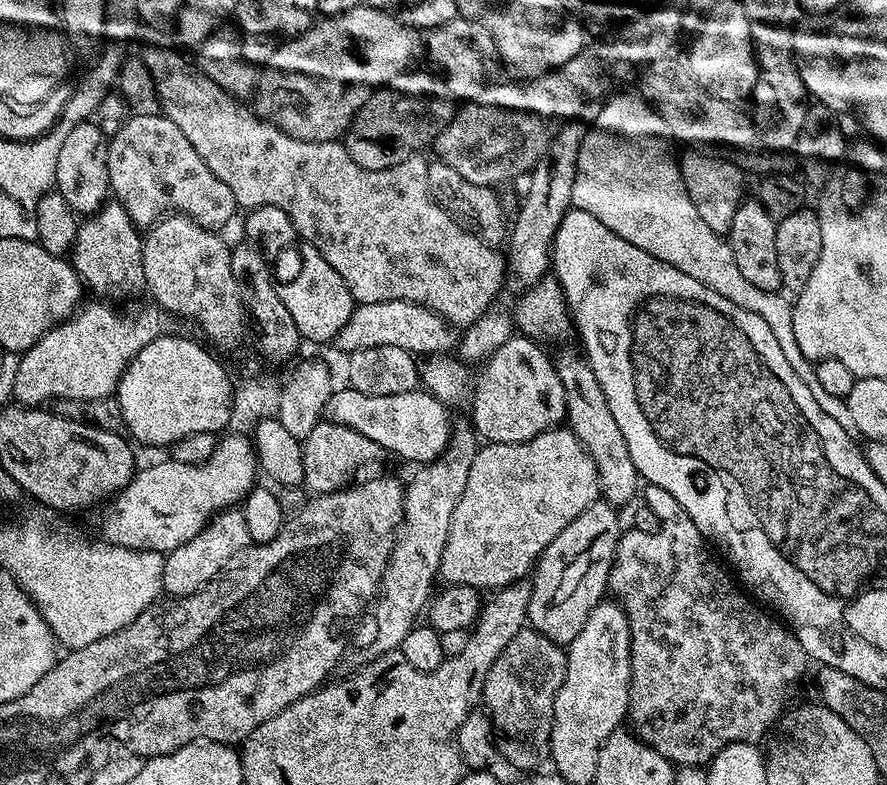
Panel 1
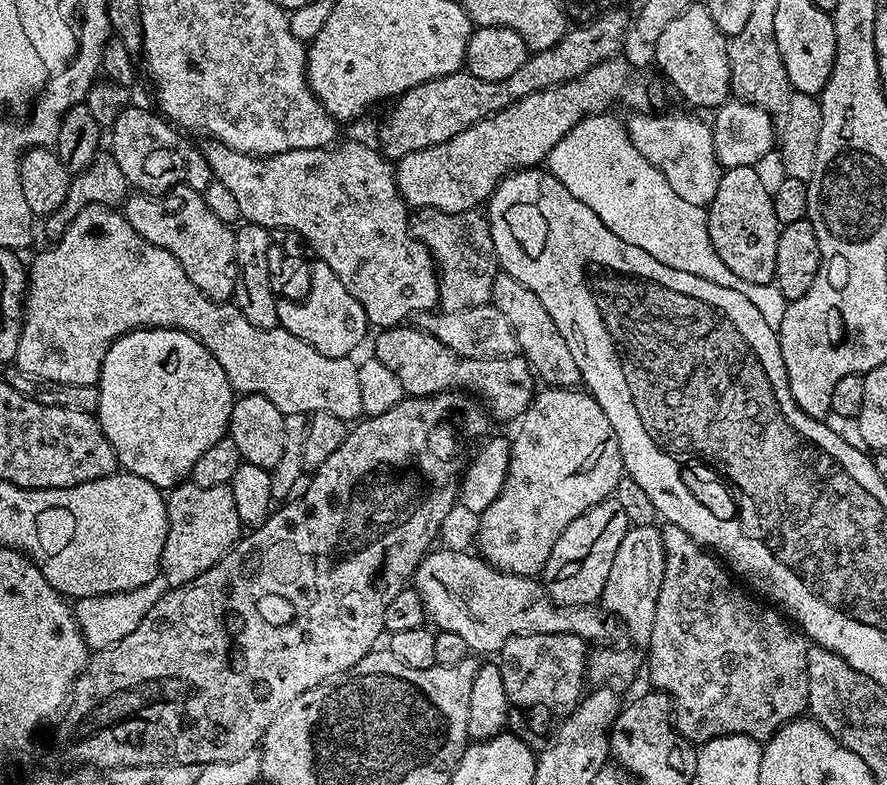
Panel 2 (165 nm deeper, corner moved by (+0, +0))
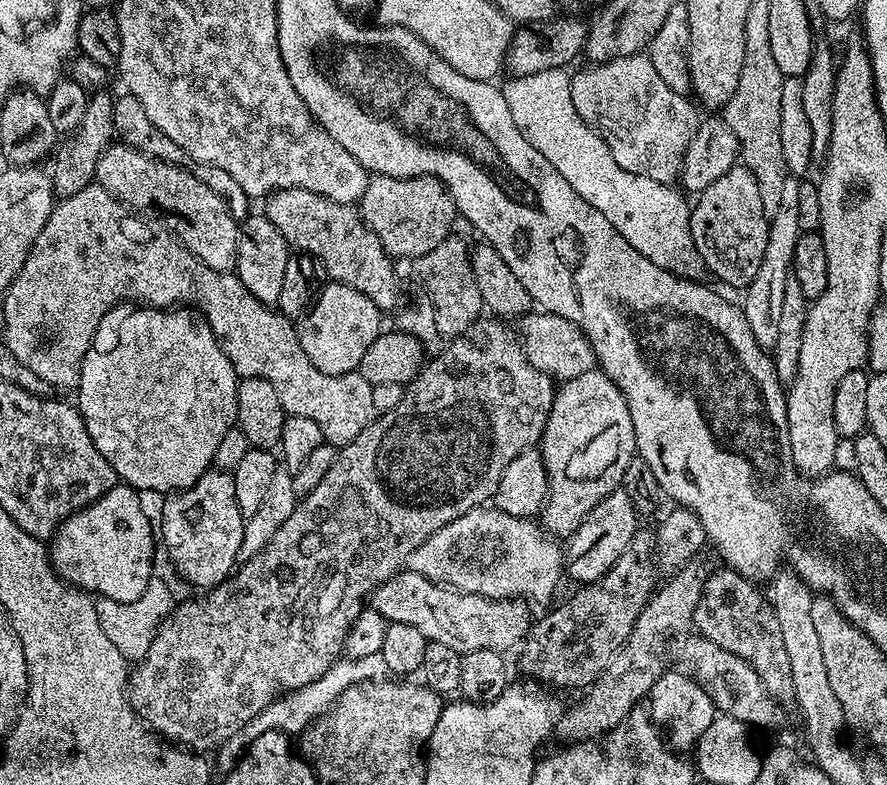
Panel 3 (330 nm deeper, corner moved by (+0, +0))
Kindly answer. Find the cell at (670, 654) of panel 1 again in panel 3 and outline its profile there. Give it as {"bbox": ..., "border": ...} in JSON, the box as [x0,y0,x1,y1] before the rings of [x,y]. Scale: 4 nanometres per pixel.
{"bbox":[692,566,794,702],"border":[[[720,566],[713,576],[711,573],[704,581],[704,589],[698,598],[692,622],[699,635],[722,646],[722,650],[730,650],[730,654],[738,654],[738,658],[750,662],[750,666],[754,666],[754,670],[762,678],[762,686],[766,686],[766,690],[774,699],[778,702],[788,702],[794,694],[794,677],[790,674],[790,658],[786,654],[782,629],[778,626],[778,618],[774,618],[774,610],[768,604],[765,593],[756,588],[759,587],[753,581],[740,576],[733,568]]]}

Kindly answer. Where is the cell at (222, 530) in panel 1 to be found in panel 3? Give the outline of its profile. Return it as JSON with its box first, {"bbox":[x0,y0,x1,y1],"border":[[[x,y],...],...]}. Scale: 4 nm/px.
{"bbox":[158,470,246,590],"border":[[[209,470],[194,482],[194,486],[173,492],[167,497],[158,520],[158,536],[162,548],[168,551],[174,567],[184,580],[200,590],[211,590],[232,575],[240,557],[246,517],[238,510],[234,498],[234,478],[231,472]]]}

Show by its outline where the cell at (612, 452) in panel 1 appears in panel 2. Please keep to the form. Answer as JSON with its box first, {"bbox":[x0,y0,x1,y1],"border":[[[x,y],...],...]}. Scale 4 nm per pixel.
{"bbox":[490,270,581,388],"border":[[[500,270],[497,271],[494,278],[490,302],[495,308],[502,310],[502,314],[506,314],[516,335],[517,349],[527,360],[533,373],[539,379],[541,376],[545,380],[543,383],[547,387],[574,388],[581,383],[578,362],[574,362],[573,356],[570,355],[570,346],[566,346],[566,338],[562,338],[558,326],[554,326],[554,318],[550,318],[550,314],[546,314],[546,306],[542,306],[542,302],[538,302],[538,294],[534,294],[534,290],[522,286],[522,282],[518,282],[518,278]]]}

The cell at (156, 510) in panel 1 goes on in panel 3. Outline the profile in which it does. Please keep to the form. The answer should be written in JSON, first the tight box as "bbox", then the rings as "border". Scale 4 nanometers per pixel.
{"bbox":[50,482,158,602],"border":[[[117,482],[109,492],[102,494],[102,498],[60,521],[54,532],[56,541],[50,544],[50,559],[56,575],[73,588],[79,588],[105,600],[134,602],[134,598],[142,598],[142,590],[146,590],[148,581],[154,576],[152,555],[155,554],[156,548],[158,552],[158,540],[154,535],[153,521],[152,524],[148,521],[148,512],[140,499],[142,496],[137,489]]]}

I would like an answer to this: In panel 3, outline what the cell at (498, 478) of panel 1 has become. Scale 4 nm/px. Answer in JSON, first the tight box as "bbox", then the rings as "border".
{"bbox":[538,370,637,538],"border":[[[599,370],[578,374],[578,378],[563,381],[555,389],[552,409],[546,418],[538,447],[548,475],[548,497],[538,517],[539,523],[553,538],[571,537],[593,506],[623,485],[626,466],[630,466],[633,456],[637,455],[634,422],[630,422],[630,410],[622,390],[618,390],[615,382]]]}

